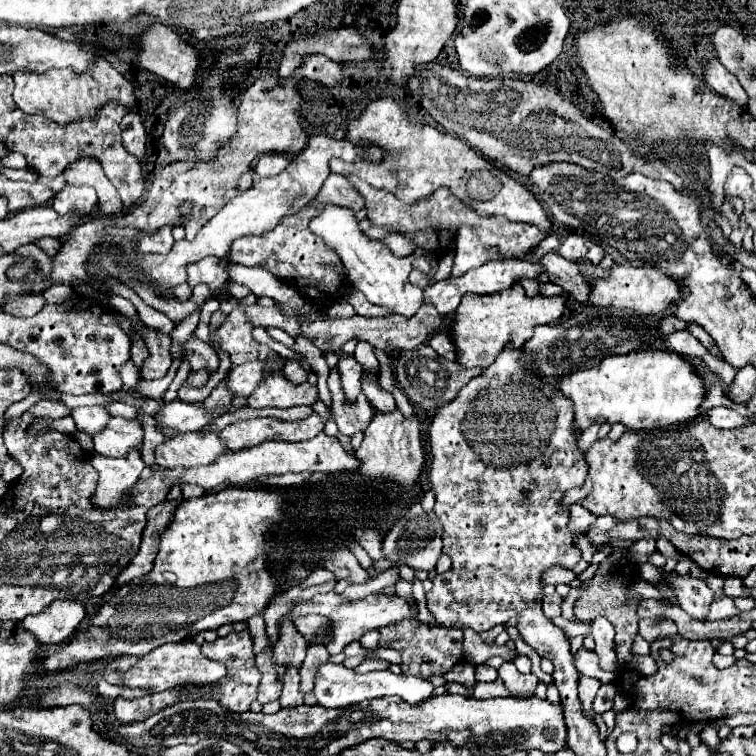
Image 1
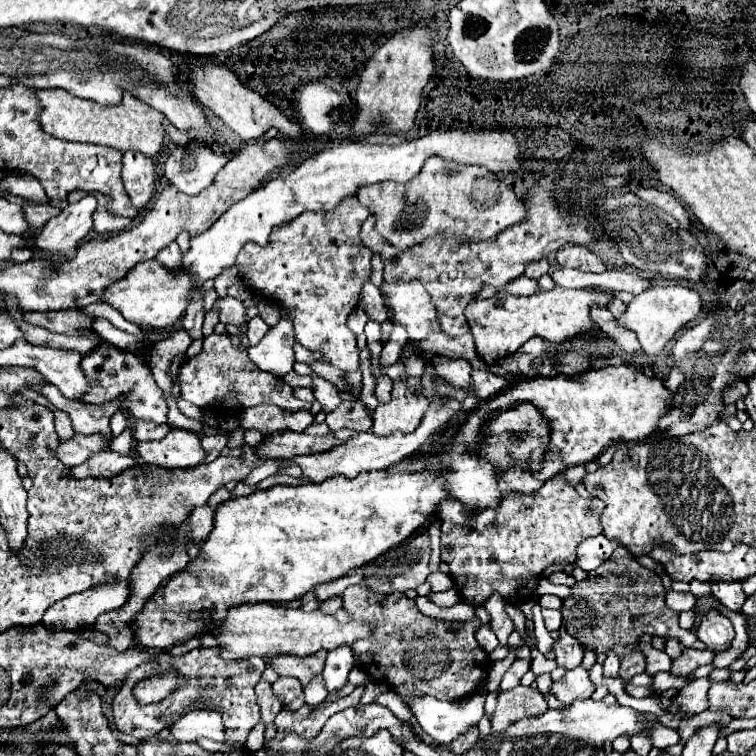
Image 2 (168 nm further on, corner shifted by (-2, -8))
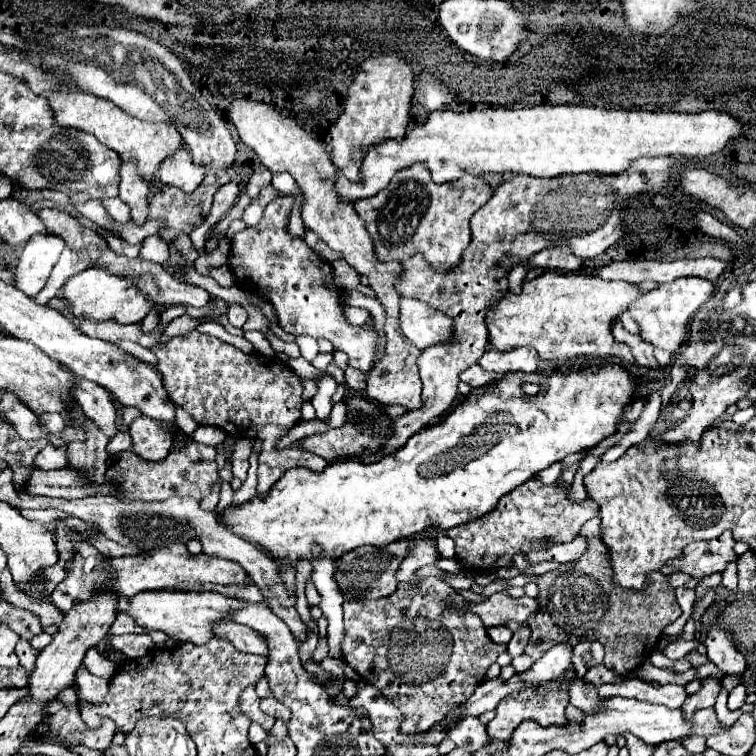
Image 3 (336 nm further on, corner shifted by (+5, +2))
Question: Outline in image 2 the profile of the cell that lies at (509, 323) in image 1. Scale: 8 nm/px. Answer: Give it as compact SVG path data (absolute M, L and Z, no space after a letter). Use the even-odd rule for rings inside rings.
M561 288L539 290L539 294L531 296L511 296L503 292L503 304L499 296L471 302L465 310L471 334L475 338L475 346L479 356L485 362L495 362L503 356L511 356L517 352L529 338L539 336L547 342L561 344L579 334L593 334L599 326L589 316L591 308L603 308L613 300L613 294L595 290L595 288Z

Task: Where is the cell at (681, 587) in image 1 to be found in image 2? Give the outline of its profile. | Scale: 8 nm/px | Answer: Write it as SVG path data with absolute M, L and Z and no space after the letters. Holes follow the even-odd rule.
M711 610L701 618L701 624L697 628L697 638L713 652L725 652L731 648L731 642L735 638L735 630L729 618L725 618L721 612Z

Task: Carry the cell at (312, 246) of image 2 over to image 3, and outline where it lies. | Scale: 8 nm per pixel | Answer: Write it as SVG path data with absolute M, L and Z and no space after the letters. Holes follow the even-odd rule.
M278 196L266 206L264 218L258 226L234 234L228 264L236 276L236 282L246 292L272 302L280 326L286 332L294 336L308 334L312 338L326 338L334 344L336 350L342 350L350 356L352 368L368 370L374 360L376 332L346 322L342 312L344 296L334 284L332 266L316 256L316 252L308 248L302 238L288 232L292 206L292 196Z

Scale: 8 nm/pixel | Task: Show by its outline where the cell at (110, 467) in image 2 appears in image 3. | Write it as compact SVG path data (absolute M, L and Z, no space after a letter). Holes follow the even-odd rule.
M48 444L44 450L36 456L36 466L42 470L52 468L68 468L68 456L66 456L66 444L64 446L52 446Z

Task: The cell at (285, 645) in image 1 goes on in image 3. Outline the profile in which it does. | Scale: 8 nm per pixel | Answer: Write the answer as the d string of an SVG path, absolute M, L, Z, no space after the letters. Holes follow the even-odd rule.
M274 696L262 698L260 708L262 708L262 712L266 712L266 714L270 714L270 716L274 716L274 718L282 718L282 720L286 720L286 722L290 720L290 710L288 710L278 698L274 698Z

